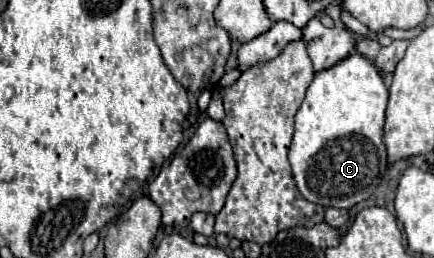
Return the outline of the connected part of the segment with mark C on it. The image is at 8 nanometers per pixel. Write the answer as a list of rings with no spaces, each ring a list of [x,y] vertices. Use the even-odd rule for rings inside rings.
[[[351,51],[345,59],[329,69],[315,73],[305,101],[295,115],[295,135],[289,147],[289,163],[301,195],[307,201],[325,207],[351,209],[365,201],[381,183],[381,165],[387,165],[387,151],[383,145],[383,123],[389,91],[383,83],[377,67],[357,51]]]

